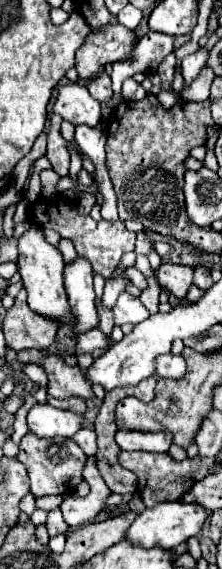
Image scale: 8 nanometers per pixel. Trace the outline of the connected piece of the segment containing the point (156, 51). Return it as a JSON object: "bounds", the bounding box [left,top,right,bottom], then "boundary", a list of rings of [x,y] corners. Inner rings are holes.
{"bounds":[107,32,175,110],"boundary":[[[147,32],[145,36],[141,36],[139,44],[135,46],[135,56],[131,60],[125,62],[117,62],[113,64],[113,98],[107,102],[107,106],[111,110],[115,110],[115,106],[119,102],[123,102],[121,96],[121,84],[125,78],[137,74],[137,72],[145,72],[151,68],[157,68],[167,54],[173,52],[173,42],[175,38],[169,34],[159,34],[159,32]]]}

